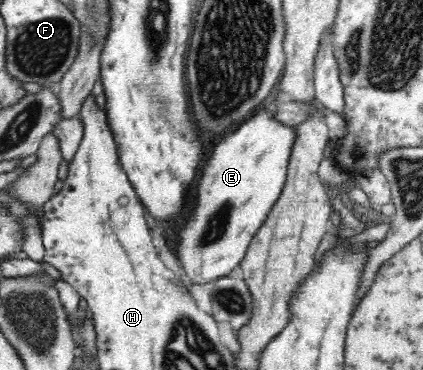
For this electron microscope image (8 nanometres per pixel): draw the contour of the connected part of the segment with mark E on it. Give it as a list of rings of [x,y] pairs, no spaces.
[[[265,110],[249,116],[214,150],[197,182],[195,206],[181,224],[175,252],[183,272],[194,284],[228,276],[245,256],[257,230],[268,218],[285,184],[295,129],[273,119]]]

